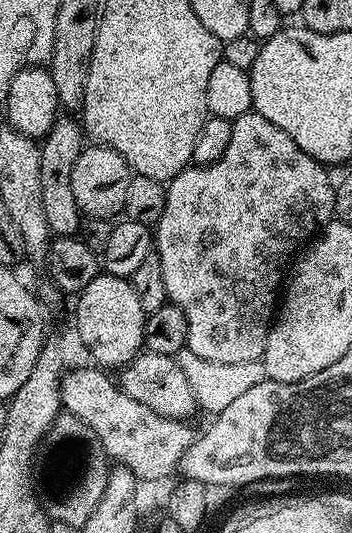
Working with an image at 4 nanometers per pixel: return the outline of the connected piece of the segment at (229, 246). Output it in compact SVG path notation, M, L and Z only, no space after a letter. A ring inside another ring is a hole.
M251 109L247 115L241 115L238 119L233 120L229 127L230 140L227 141L222 156L215 163L210 163L207 167L187 165L180 174L165 184L165 203L162 206L162 215L159 216L152 231L152 247L156 252L156 258L164 277L166 298L180 312L180 318L184 324L185 350L204 361L216 361L220 365L257 364L266 344L266 335L270 332L270 325L276 314L280 288L284 283L284 272L291 260L299 254L303 244L321 228L323 223L331 218L334 212L336 187L332 179L330 183L330 175L326 172L329 170L323 164L318 163L312 157L308 157L308 153L304 153L298 148L296 141L292 141L282 129L276 129L276 125L272 125L272 121L268 121L257 111Z

